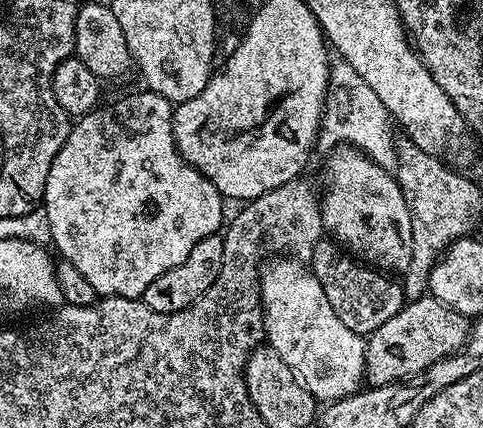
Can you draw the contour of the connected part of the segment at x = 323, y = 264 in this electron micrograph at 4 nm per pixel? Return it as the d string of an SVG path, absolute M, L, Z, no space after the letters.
M334 241L318 242L313 248L309 265L317 276L321 288L325 288L325 296L329 296L333 312L337 312L337 316L341 316L341 324L353 328L353 332L369 336L374 330L381 328L385 320L397 316L399 309L405 305L402 285L396 279L395 282L391 279L394 277L366 264L360 264L350 253L340 249Z

